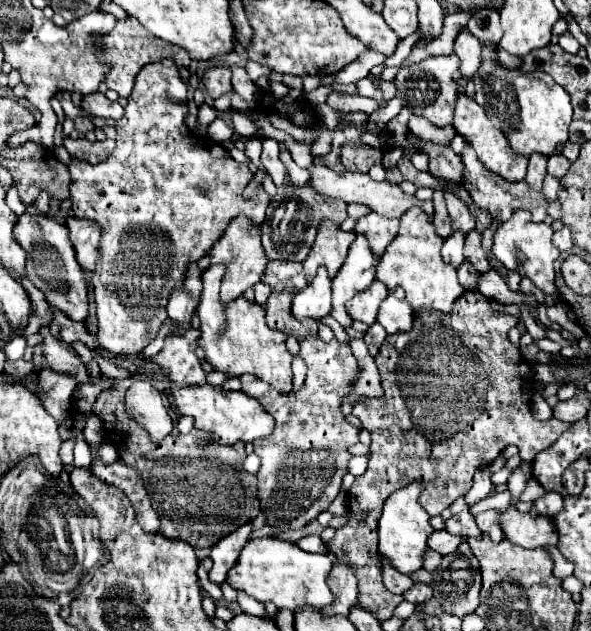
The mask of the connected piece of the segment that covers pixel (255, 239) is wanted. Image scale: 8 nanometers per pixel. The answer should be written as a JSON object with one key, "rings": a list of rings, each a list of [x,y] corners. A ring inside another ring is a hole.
{"rings":[[[243,215],[233,219],[233,223],[227,227],[225,235],[213,245],[213,249],[209,251],[211,263],[223,263],[227,267],[223,281],[221,281],[221,293],[219,299],[223,303],[231,303],[233,299],[241,297],[245,293],[245,289],[253,287],[255,283],[261,281],[263,273],[265,273],[265,265],[267,265],[267,255],[261,247],[261,227],[249,223],[249,219],[245,219]]]}

